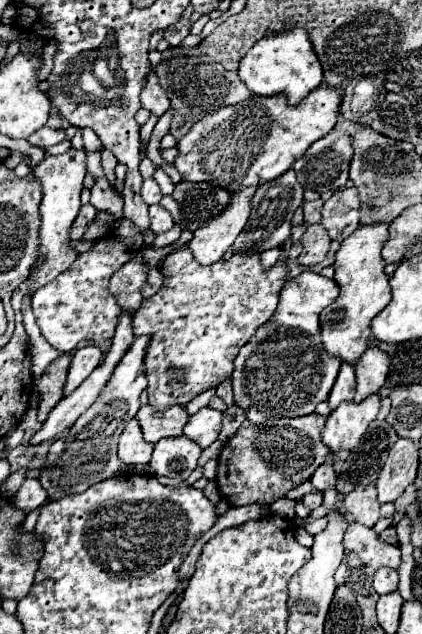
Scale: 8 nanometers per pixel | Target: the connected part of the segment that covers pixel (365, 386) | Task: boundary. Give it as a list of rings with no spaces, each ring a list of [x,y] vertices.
[[[372,346],[360,356],[360,360],[356,362],[354,368],[356,368],[356,382],[358,382],[354,400],[360,402],[384,386],[388,368],[390,368],[390,360],[388,360],[386,352]]]

